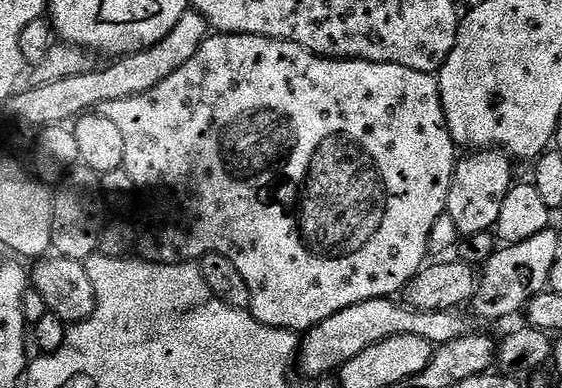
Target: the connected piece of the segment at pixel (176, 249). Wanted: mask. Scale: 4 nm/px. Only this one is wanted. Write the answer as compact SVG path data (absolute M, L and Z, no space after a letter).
M224 34L210 35L209 39L199 46L199 54L187 62L167 82L159 82L155 90L147 90L147 94L139 94L135 98L121 98L119 102L107 102L99 110L100 115L105 116L109 121L115 122L116 128L123 137L123 150L125 151L125 172L135 178L135 186L145 200L149 203L149 213L145 216L145 232L143 228L143 248L146 248L148 259L158 264L187 264L200 261L201 257L209 256L213 252L223 258L231 258L235 270L243 274L247 282L247 290L251 290L251 302L249 308L253 316L261 324L266 324L272 328L282 328L288 332L304 334L310 328L319 326L331 314L339 314L339 310L347 310L347 306L359 306L359 302L368 300L384 300L396 297L397 291L408 289L413 277L421 271L429 256L429 239L431 238L431 228L440 216L446 215L449 206L449 191L453 181L453 172L457 168L459 159L459 149L453 143L449 133L449 123L443 110L441 101L441 85L436 75L419 70L411 70L407 66L398 64L376 64L370 60L331 60L328 56L316 56L313 52L308 52L303 46L292 44L290 40L276 40L275 38L263 38L262 36L227 36Z

